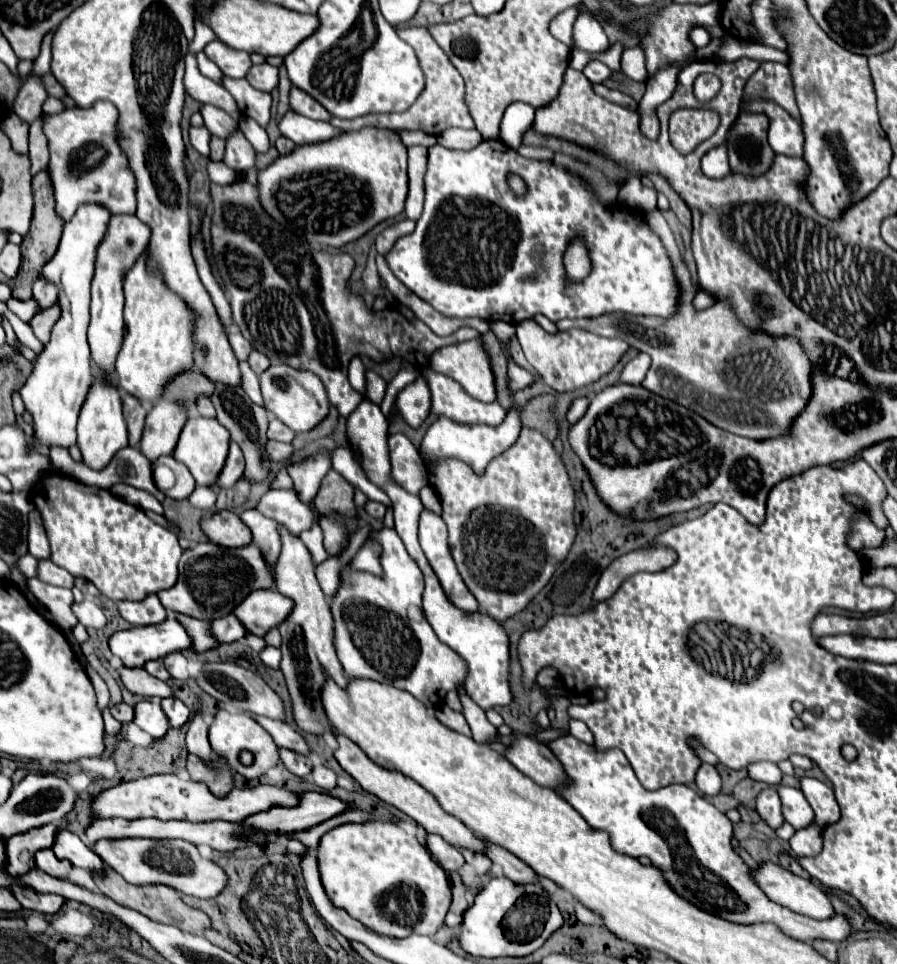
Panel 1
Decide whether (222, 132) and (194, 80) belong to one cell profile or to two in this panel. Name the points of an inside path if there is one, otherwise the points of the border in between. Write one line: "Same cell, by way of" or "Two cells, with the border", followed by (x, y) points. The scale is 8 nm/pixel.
Two cells, with the border (202, 105), (214, 104), (215, 106), (217, 106), (217, 108), (224, 110), (227, 114), (229, 114), (229, 116), (232, 116), (236, 121), (238, 121)

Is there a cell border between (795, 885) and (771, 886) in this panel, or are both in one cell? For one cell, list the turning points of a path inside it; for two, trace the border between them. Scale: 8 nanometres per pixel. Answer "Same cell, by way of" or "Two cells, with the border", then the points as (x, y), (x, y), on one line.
Same cell, by way of (782, 891)

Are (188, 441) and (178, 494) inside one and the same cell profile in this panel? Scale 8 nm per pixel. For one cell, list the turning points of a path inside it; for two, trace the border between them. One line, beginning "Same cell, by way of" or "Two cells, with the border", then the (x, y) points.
Two cells, with the border (172, 455), (175, 460), (182, 462), (189, 468), (196, 484)

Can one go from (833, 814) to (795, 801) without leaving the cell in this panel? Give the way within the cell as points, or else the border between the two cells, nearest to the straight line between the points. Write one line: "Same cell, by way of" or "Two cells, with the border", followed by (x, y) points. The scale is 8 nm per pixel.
Two cells, with the border (798, 785), (800, 789), (803, 791), (803, 794), (805, 795), (807, 802), (809, 802), (811, 808), (813, 809), (814, 821)

